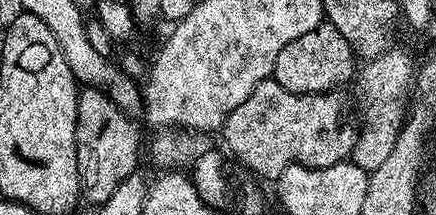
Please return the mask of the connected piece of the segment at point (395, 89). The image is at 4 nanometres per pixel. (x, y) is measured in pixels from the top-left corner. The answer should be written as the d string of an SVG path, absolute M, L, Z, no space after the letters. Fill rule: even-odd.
M398 45L391 46L390 50L361 64L356 84L358 83L358 115L362 118L362 123L360 122L352 161L367 173L375 171L392 154L392 145L396 145L396 137L408 114L408 100L415 79L416 59L408 52L401 51Z

